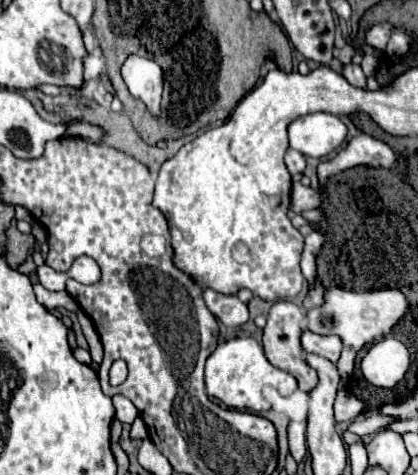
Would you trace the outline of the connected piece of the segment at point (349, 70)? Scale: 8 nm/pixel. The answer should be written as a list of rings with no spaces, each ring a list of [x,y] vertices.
[[[346,64],[342,76],[344,76],[352,86],[356,86],[356,88],[364,88],[364,90],[368,88],[368,86],[366,86],[366,76],[364,76],[362,68],[356,66],[356,64]]]

